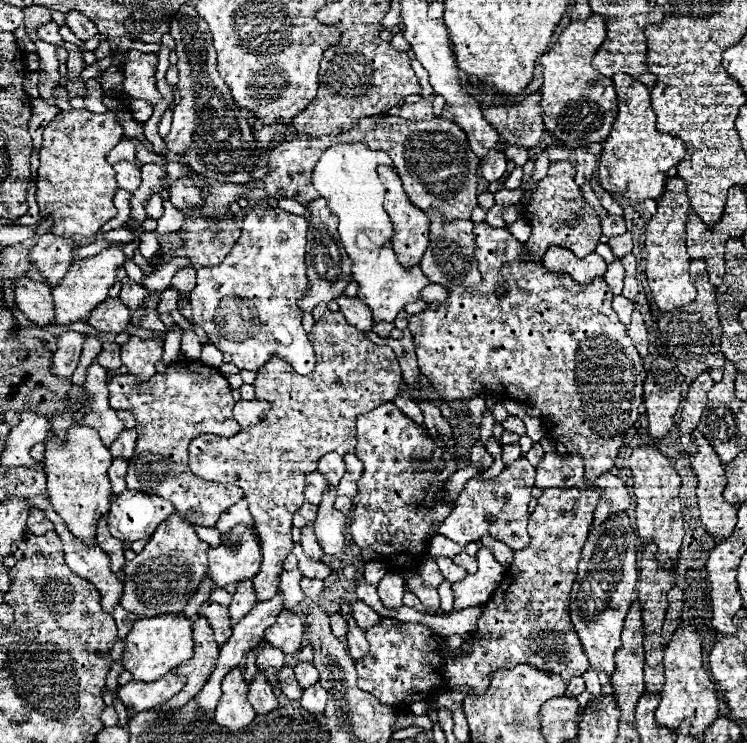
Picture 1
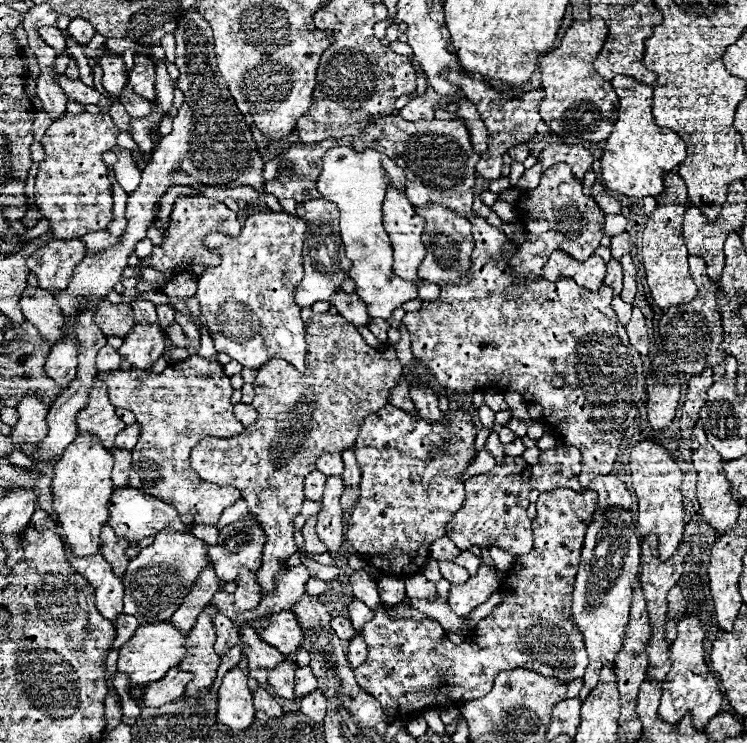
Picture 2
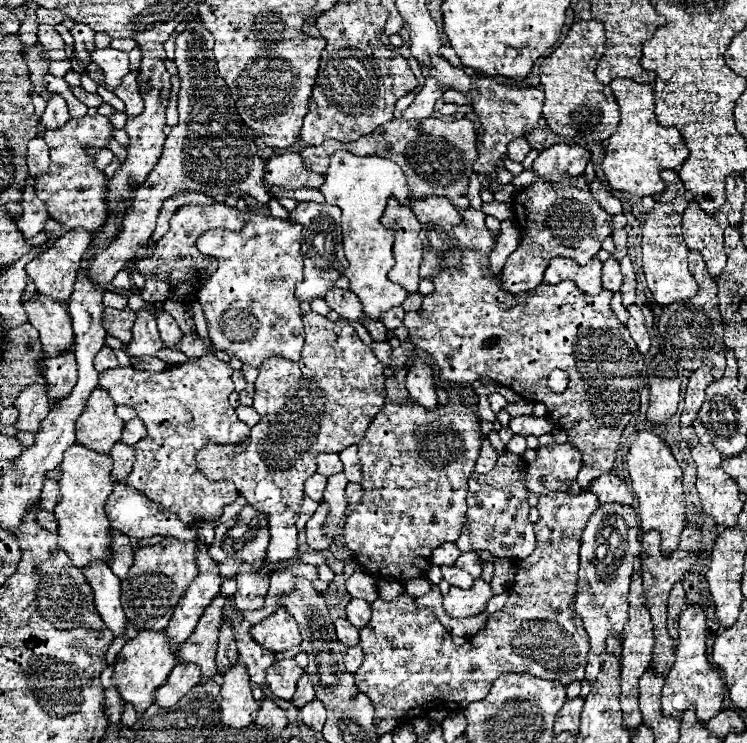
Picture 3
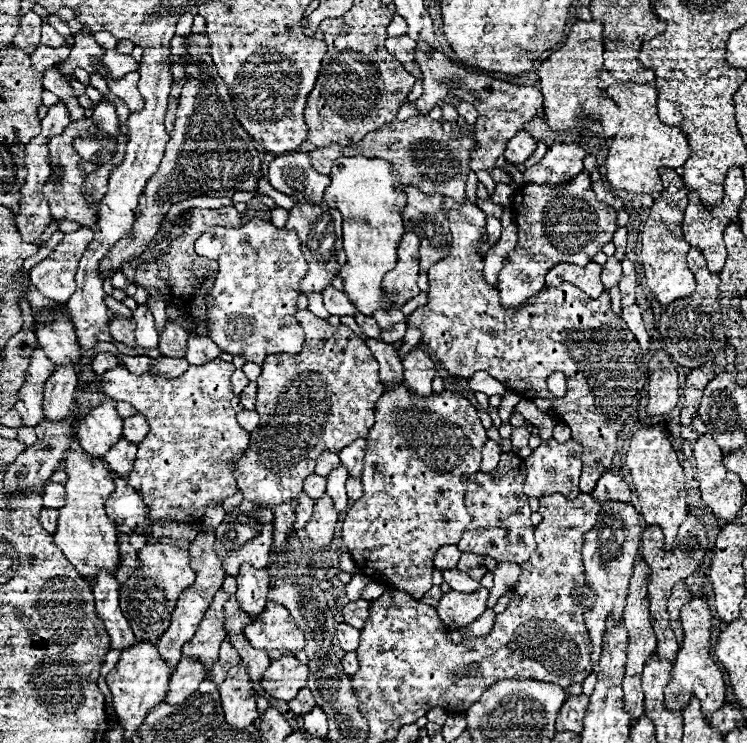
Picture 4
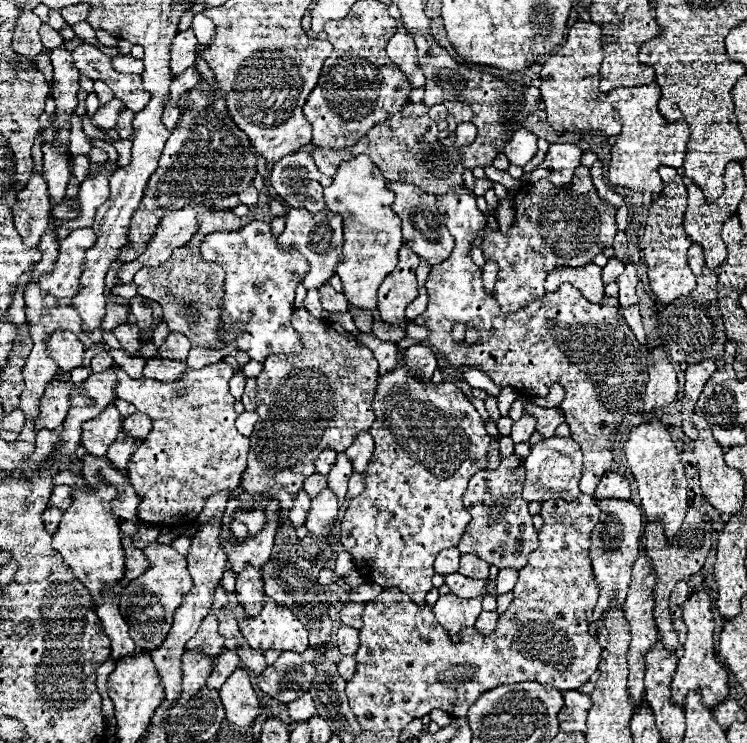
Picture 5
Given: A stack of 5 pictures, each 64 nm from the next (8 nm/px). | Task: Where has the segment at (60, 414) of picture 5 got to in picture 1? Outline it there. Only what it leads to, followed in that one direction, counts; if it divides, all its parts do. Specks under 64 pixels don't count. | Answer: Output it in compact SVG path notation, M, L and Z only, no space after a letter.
M68 330L58 338L58 350L54 352L54 358L52 358L52 364L54 364L52 372L56 376L64 376L64 378L72 376L72 372L76 370L84 340L86 340L84 334L74 330Z

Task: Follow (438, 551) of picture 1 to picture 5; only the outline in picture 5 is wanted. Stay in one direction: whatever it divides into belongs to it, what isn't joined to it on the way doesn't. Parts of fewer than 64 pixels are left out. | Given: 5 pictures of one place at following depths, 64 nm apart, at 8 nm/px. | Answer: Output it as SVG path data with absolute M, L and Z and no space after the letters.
M446 548L442 550L438 556L436 556L436 562L434 562L434 570L438 574L454 574L458 572L458 558L460 558L460 552L456 548Z

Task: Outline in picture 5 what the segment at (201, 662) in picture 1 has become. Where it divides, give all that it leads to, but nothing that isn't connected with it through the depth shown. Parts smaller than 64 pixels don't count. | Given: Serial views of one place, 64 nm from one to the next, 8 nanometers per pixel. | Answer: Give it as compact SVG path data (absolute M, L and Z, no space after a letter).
M216 588L214 604L212 604L212 608L210 608L204 620L202 620L198 632L186 643L186 649L198 648L208 658L218 658L218 654L224 648L224 638L219 634L217 614L226 602L228 602L228 594L222 588Z

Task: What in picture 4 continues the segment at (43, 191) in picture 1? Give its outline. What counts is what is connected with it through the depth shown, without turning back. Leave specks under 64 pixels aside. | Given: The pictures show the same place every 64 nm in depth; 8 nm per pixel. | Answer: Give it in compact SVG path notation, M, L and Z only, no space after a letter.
M82 118L78 122L70 122L62 134L52 136L48 142L50 148L50 164L52 164L52 176L46 180L44 184L44 198L50 204L50 212L54 220L70 220L70 222L78 222L80 226L88 226L94 228L94 224L98 222L98 204L88 204L86 196L82 194L82 186L86 180L86 172L80 170L80 156L74 150L74 140L76 138L94 138L92 130L102 130L100 126L90 126L90 118Z

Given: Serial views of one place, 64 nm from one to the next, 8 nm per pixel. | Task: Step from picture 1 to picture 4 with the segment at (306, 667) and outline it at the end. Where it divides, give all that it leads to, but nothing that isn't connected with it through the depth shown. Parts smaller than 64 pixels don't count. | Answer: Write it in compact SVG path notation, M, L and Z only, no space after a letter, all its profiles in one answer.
M304 686L288 706L290 706L290 710L292 710L294 714L306 714L308 710L312 710L314 704L316 704L316 702L314 702L314 696L312 696L310 688Z

